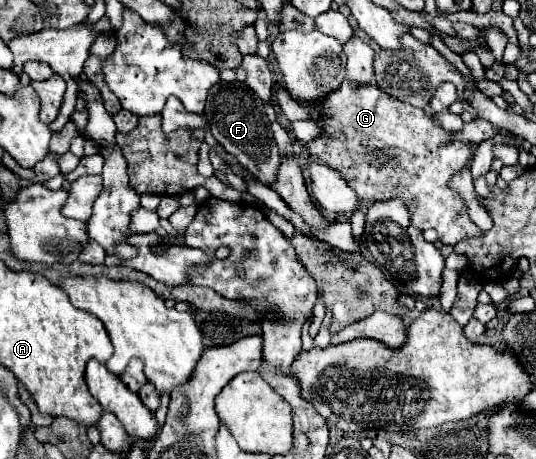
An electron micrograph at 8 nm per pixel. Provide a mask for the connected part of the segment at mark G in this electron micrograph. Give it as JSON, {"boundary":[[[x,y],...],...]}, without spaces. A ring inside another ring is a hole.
{"boundary":[[[343,80],[341,86],[313,104],[303,104],[313,108],[319,118],[315,120],[323,128],[321,136],[307,144],[309,154],[319,162],[337,168],[349,182],[355,186],[355,192],[367,202],[385,202],[399,198],[411,212],[411,226],[419,230],[433,228],[439,234],[443,244],[457,244],[463,238],[473,238],[483,234],[469,218],[465,200],[459,192],[449,188],[449,180],[461,170],[471,166],[475,150],[479,144],[469,140],[459,140],[453,130],[445,130],[431,114],[421,108],[415,108],[407,102],[391,98],[375,84],[351,84]]]}

